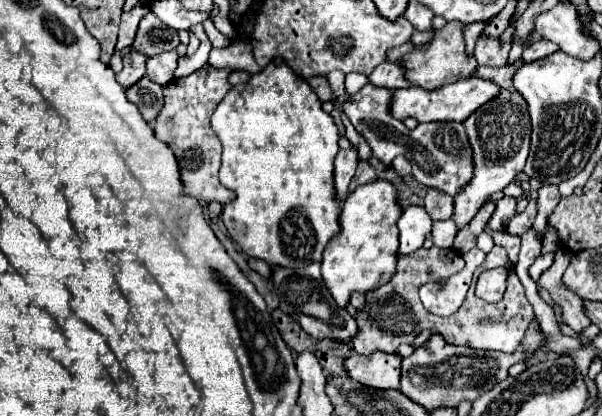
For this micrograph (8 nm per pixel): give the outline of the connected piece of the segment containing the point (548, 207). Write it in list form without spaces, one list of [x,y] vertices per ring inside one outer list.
[[[544,184],[540,190],[538,190],[538,216],[534,220],[534,226],[538,228],[540,232],[540,238],[544,234],[544,228],[548,224],[548,216],[552,214],[552,210],[558,206],[560,202],[560,192],[558,192],[558,186],[550,186],[550,184]]]

